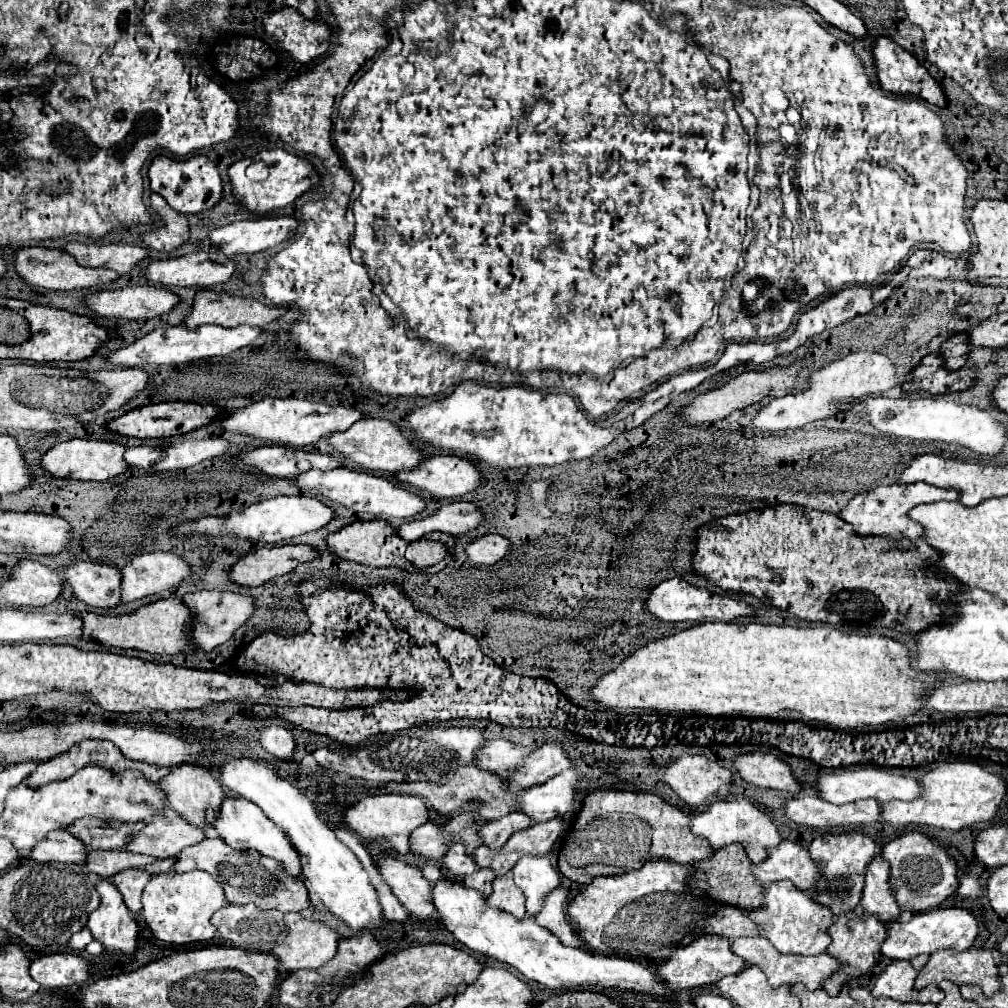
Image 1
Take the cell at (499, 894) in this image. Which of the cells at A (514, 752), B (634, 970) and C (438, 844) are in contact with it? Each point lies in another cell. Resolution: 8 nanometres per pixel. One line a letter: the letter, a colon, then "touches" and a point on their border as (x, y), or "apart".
A: apart
B: touches (503, 910)
C: apart

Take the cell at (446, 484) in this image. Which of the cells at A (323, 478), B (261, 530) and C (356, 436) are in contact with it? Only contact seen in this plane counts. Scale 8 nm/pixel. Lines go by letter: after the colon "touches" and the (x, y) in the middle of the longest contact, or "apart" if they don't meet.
A: touches (409, 486)
B: apart
C: touches (412, 468)

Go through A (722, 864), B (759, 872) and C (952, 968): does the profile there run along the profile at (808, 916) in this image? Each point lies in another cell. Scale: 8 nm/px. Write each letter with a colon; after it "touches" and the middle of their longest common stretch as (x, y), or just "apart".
A: touches (761, 902)
B: touches (791, 882)
C: apart

